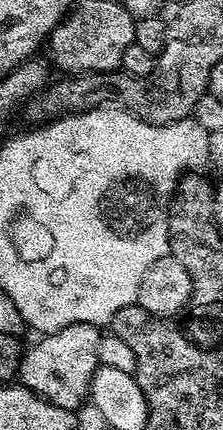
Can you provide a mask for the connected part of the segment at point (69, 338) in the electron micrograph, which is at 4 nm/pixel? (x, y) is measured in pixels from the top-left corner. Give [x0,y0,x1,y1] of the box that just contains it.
[17,324,100,410]

